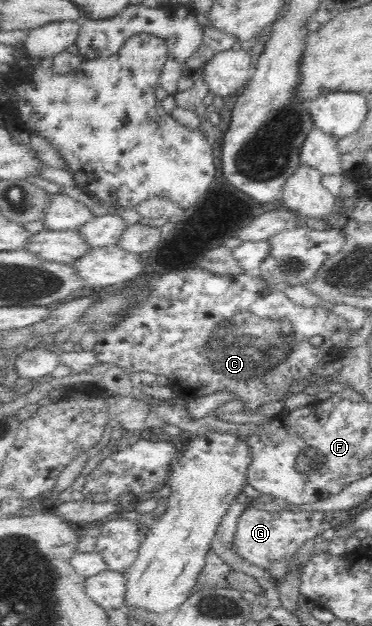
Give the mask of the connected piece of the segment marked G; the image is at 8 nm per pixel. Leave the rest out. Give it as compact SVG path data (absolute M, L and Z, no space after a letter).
M249 506L238 518L232 543L237 554L245 561L266 570L278 561L291 558L307 539L320 537L323 531L332 529L335 525L349 526L352 516L349 509L328 512L306 512L300 509L269 512Z

